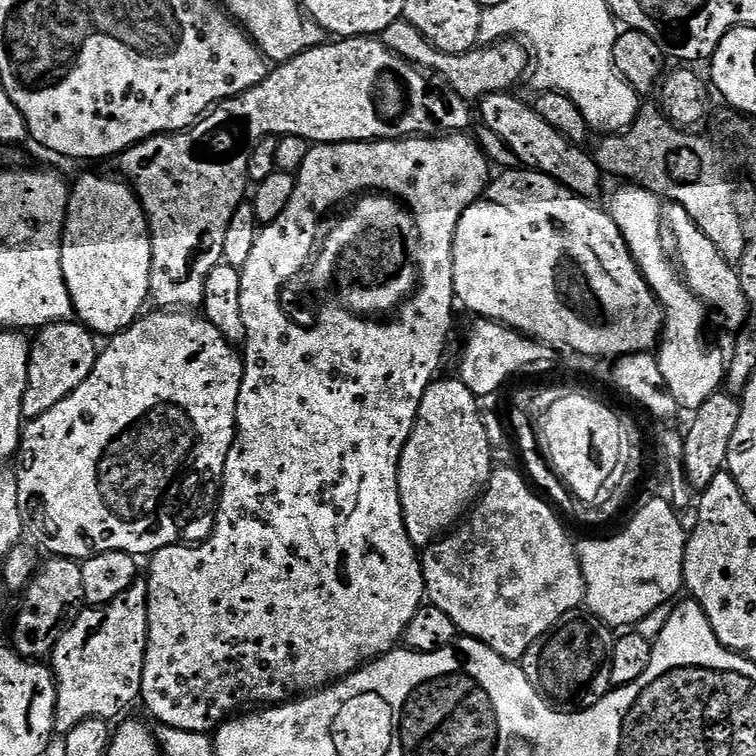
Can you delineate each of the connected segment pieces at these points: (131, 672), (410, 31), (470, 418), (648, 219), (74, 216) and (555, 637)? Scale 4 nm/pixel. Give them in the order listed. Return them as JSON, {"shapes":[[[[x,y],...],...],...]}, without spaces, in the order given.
{"shapes":[[[[138,578],[114,602],[85,607],[80,616],[58,638],[58,646],[54,646],[50,657],[52,675],[56,678],[56,709],[54,722],[56,732],[63,734],[74,730],[78,722],[89,718],[115,721],[115,716],[123,717],[132,703],[140,700],[142,686],[142,670],[146,662],[146,646],[148,645],[148,581]]],[[[401,18],[386,26],[382,39],[391,52],[398,54],[403,60],[408,60],[417,68],[435,74],[447,87],[453,88],[463,100],[469,102],[479,102],[492,92],[501,91],[502,86],[512,86],[508,84],[522,79],[524,71],[526,76],[530,68],[529,49],[516,38],[505,38],[477,46],[462,54],[446,54],[435,48],[408,20]]],[[[437,378],[432,381],[432,385],[428,387],[418,406],[416,421],[402,450],[398,466],[402,518],[406,526],[406,534],[417,550],[423,550],[441,539],[451,529],[448,527],[452,523],[455,525],[480,499],[488,486],[488,480],[492,477],[494,449],[487,438],[486,426],[481,416],[481,405],[476,404],[479,404],[478,397],[459,378],[452,380]]],[[[620,186],[612,196],[612,205],[610,211],[618,230],[622,230],[622,238],[634,258],[634,262],[639,266],[640,272],[646,278],[650,290],[656,296],[656,301],[660,303],[662,309],[662,335],[658,341],[658,359],[662,378],[666,378],[666,386],[670,394],[674,394],[677,405],[681,409],[689,408],[695,410],[706,402],[715,392],[721,391],[722,385],[726,380],[726,356],[716,348],[711,348],[704,341],[704,312],[705,305],[700,303],[700,299],[695,296],[684,283],[669,249],[666,247],[666,228],[662,223],[662,201],[659,196],[653,192],[648,192],[645,188],[639,186]]],[[[96,172],[78,177],[76,184],[74,180],[68,193],[68,217],[64,223],[62,274],[66,278],[66,290],[70,290],[75,319],[100,338],[111,338],[129,328],[145,311],[144,303],[149,303],[151,265],[152,239],[148,233],[148,216],[133,185],[120,178],[99,176]]],[[[577,610],[562,617],[549,632],[538,638],[538,642],[534,642],[534,646],[530,646],[530,650],[524,655],[522,667],[526,678],[557,709],[581,712],[583,708],[598,703],[613,687],[610,666],[615,645],[614,632],[609,625],[602,623],[592,612]]]]}

